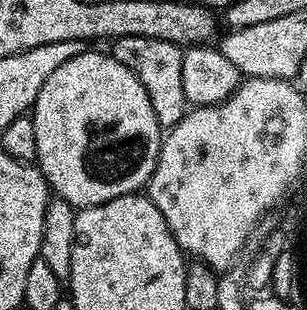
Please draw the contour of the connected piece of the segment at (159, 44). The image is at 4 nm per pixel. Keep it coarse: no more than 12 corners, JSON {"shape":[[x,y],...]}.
{"shape":[[152,37],[113,40],[163,129],[188,110],[183,48]]}

